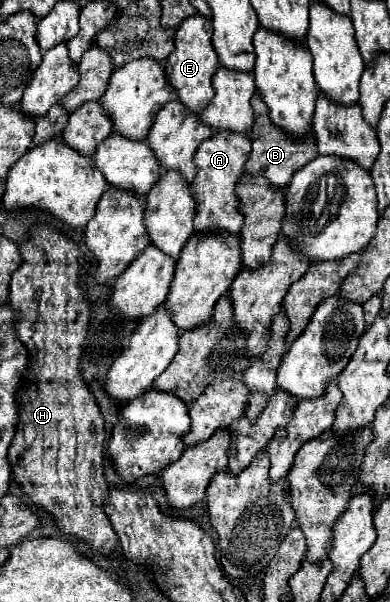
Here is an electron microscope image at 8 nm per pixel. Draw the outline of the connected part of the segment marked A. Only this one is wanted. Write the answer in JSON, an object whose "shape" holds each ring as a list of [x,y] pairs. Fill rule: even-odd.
{"shape":[[[217,131],[211,139],[203,141],[195,153],[197,175],[193,181],[193,191],[197,199],[195,231],[217,231],[217,233],[239,233],[243,227],[243,213],[239,213],[239,197],[235,193],[237,179],[243,173],[243,165],[251,153],[251,137],[247,133]]]}

